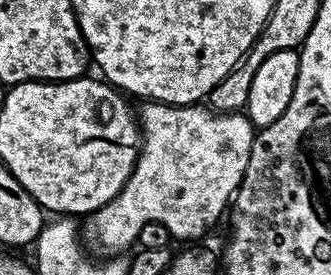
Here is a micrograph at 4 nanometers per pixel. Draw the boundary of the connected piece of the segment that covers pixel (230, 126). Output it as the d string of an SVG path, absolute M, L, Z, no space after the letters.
M150 101L141 104L141 109L138 109L138 124L142 134L140 143L140 158L136 161L134 171L130 175L130 179L126 183L126 187L122 189L120 194L112 200L106 207L102 207L98 211L87 214L85 225L82 225L82 237L86 242L87 248L96 251L96 248L105 249L105 254L116 255L121 251L128 251L139 242L140 232L142 227L146 227L146 223L162 223L162 227L166 227L166 231L170 231L173 239L180 243L192 243L219 219L224 213L224 208L229 208L230 202L233 200L234 194L239 189L244 172L246 171L246 163L250 163L250 147L252 146L252 138L254 136L254 126L250 118L243 112L238 113L218 113L203 104L197 103L194 105L164 105L160 101Z

